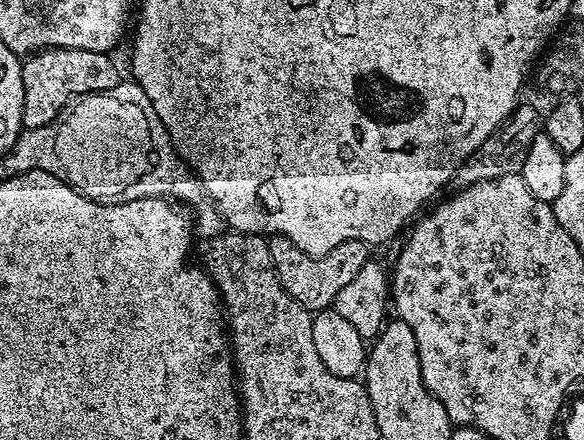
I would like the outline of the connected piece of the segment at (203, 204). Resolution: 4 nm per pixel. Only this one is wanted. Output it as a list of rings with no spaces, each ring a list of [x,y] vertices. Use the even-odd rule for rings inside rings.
[[[127,83],[127,105],[139,109],[139,113],[143,115],[145,125],[147,125],[147,163],[145,163],[145,169],[131,183],[127,183],[123,189],[119,189],[117,193],[95,195],[95,201],[101,202],[103,205],[121,205],[124,201],[134,201],[140,197],[156,193],[166,199],[176,199],[181,203],[190,201],[201,213],[210,209],[209,217],[200,218],[198,216],[196,218],[196,236],[201,239],[216,237],[223,229],[221,212],[215,207],[211,208],[211,202],[205,188],[201,185],[201,181],[195,176],[192,169],[181,160],[177,153],[177,146],[169,138],[169,133],[163,127],[159,115],[155,115],[155,107],[151,107],[151,103],[143,96],[143,87],[139,87],[136,83]]]

